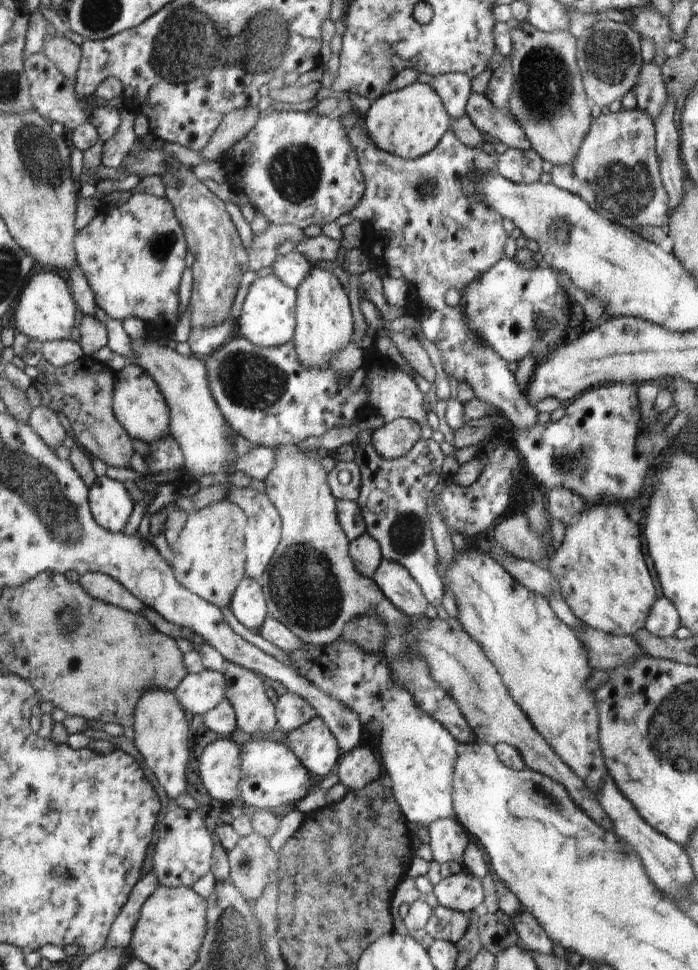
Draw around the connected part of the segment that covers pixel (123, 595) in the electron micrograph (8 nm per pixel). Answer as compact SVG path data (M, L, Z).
M87 572L79 576L77 583L93 599L116 605L125 611L140 613L146 607L143 602L136 598L136 595L125 589L111 576L97 572Z

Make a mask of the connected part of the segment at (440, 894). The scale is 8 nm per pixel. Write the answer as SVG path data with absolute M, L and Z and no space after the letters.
M466 870L440 879L440 882L433 886L433 893L440 906L450 910L460 911L465 914L470 914L476 907L482 907L484 898L481 880Z

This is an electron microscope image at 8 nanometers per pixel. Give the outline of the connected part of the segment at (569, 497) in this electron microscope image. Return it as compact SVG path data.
M553 488L548 494L550 520L569 525L585 507L585 500L567 488Z

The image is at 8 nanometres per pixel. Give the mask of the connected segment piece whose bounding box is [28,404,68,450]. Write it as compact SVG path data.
M42 404L31 409L28 423L52 450L62 445L68 434L60 425L58 415Z

